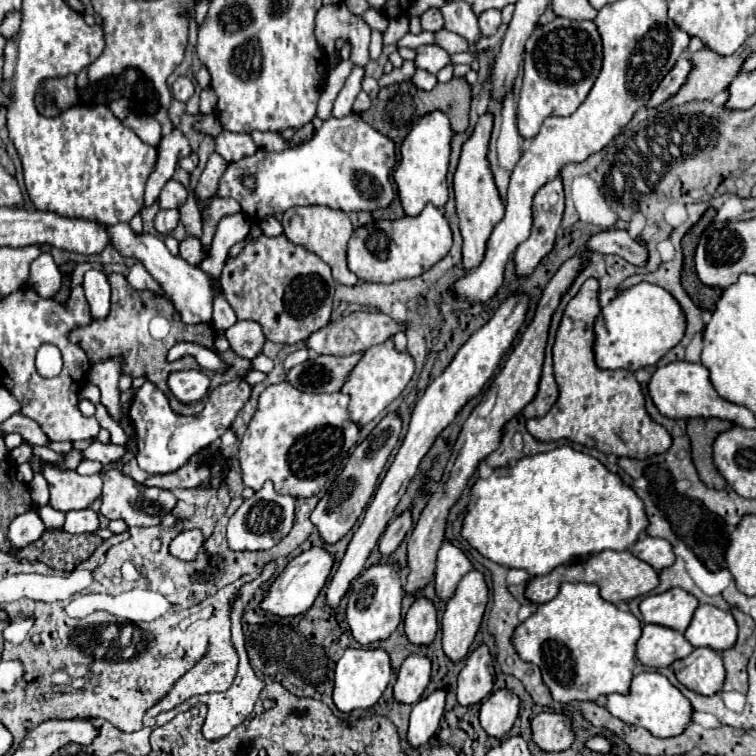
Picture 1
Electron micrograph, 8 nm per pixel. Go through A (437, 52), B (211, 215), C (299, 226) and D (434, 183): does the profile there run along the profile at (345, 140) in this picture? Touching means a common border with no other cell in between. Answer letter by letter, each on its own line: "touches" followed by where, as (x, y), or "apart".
A: apart
B: touches (230, 197)
C: touches (318, 205)
D: touches (391, 177)

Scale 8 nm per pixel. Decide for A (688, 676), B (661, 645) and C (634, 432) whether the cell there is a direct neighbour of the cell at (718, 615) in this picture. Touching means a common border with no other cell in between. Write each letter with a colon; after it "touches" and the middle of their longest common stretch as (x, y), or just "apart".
A: touches (708, 647)
B: touches (688, 641)
C: apart

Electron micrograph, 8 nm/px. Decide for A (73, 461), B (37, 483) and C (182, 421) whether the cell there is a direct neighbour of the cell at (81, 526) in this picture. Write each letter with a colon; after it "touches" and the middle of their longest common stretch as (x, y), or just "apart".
A: apart
B: apart
C: apart

